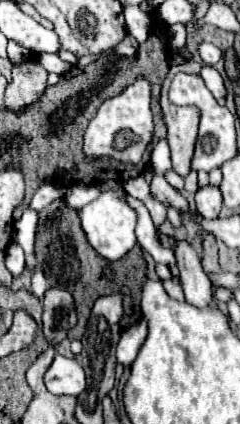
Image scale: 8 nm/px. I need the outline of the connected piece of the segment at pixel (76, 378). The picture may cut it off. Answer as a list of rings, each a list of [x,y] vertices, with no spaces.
[[[55,354],[43,380],[45,380],[47,390],[57,396],[61,396],[61,394],[79,396],[85,390],[83,368],[79,366],[79,362],[75,358],[65,358],[61,354]]]

